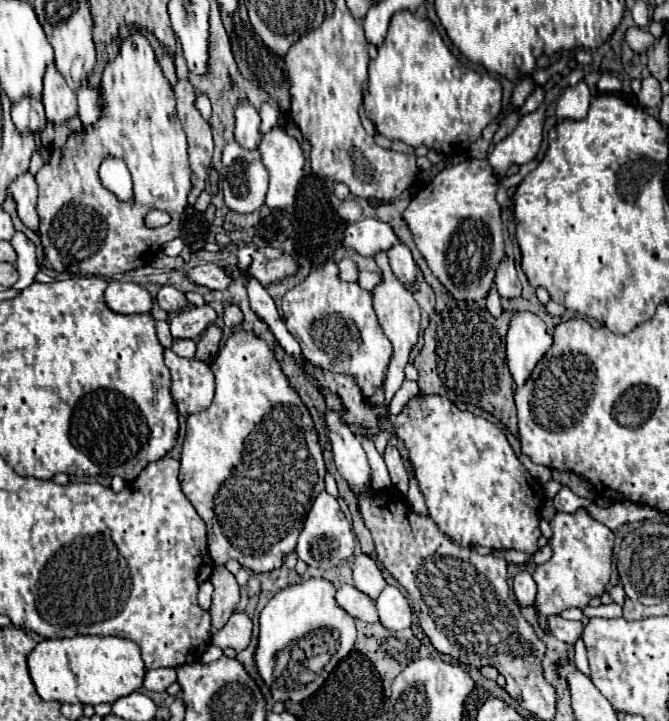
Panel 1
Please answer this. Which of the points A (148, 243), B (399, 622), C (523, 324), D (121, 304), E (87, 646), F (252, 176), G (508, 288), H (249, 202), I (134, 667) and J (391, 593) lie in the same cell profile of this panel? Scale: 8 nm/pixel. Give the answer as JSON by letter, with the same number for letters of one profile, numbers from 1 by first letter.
{"A":1,"B":2,"C":3,"D":4,"E":5,"F":6,"G":7,"H":6,"I":5,"J":2}

